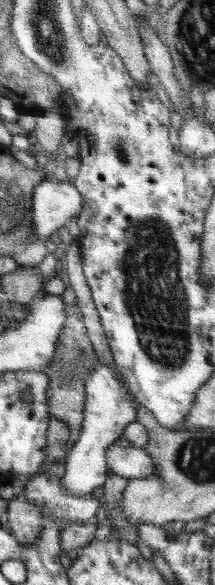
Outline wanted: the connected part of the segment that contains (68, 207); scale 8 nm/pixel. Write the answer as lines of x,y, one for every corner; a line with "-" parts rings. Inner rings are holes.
46,177
35,185
31,197
31,216
33,216
34,235
25,243
33,243
37,240
51,242
51,235
54,235
60,227
66,226
71,219
77,219
83,209
83,194
70,181
59,181

